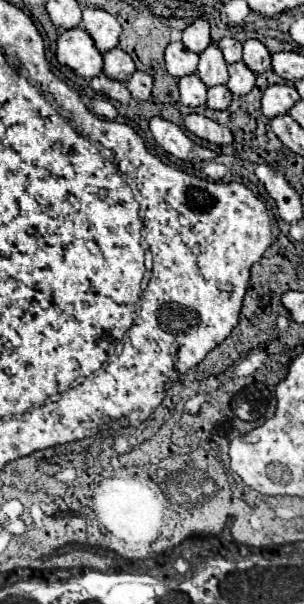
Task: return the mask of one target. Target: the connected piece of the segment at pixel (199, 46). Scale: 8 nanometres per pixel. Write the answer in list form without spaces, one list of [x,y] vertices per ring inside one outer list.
[[[198,17],[194,23],[190,23],[184,31],[182,31],[182,43],[196,53],[202,53],[210,43],[210,23],[206,17]]]

